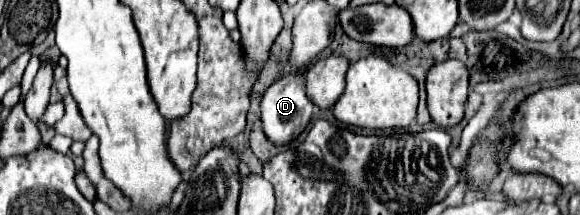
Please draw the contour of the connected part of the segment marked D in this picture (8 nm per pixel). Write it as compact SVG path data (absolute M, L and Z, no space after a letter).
M287 74L285 78L273 82L261 98L261 128L263 128L263 134L275 146L289 146L309 126L311 112L313 112L313 102L307 98L303 76Z

